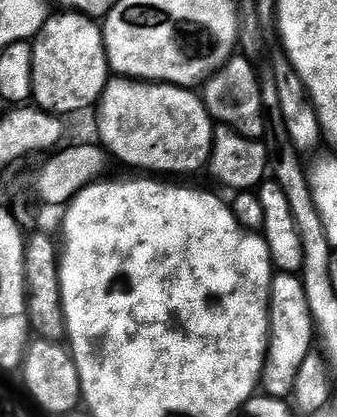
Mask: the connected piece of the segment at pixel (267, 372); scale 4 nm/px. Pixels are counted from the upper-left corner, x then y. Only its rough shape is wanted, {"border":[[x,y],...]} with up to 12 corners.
{"border":[[301,276],[270,282],[265,396],[293,394],[315,344]]}

